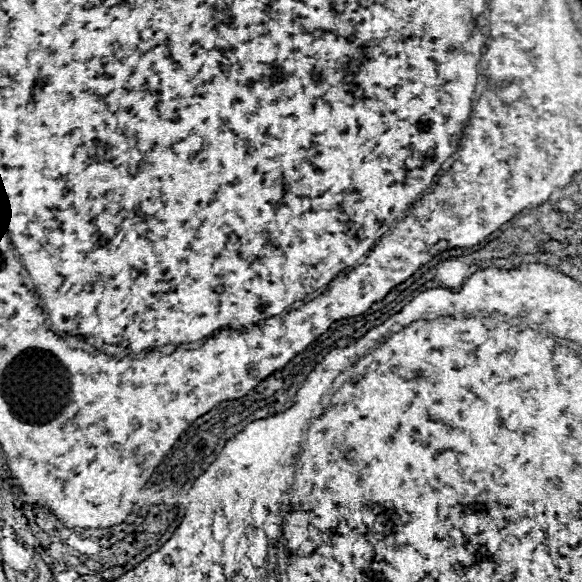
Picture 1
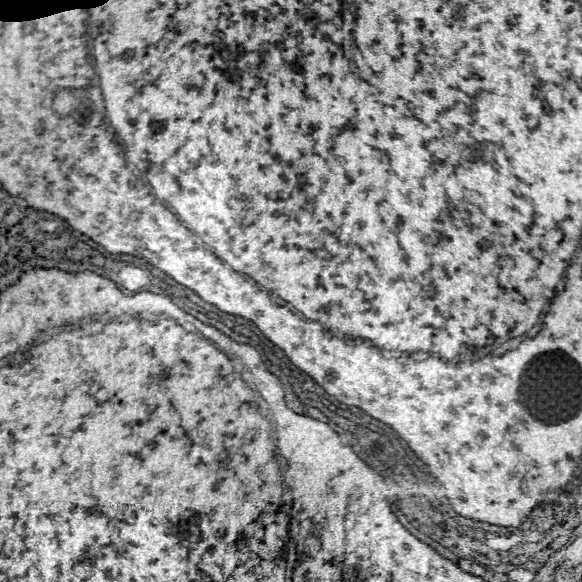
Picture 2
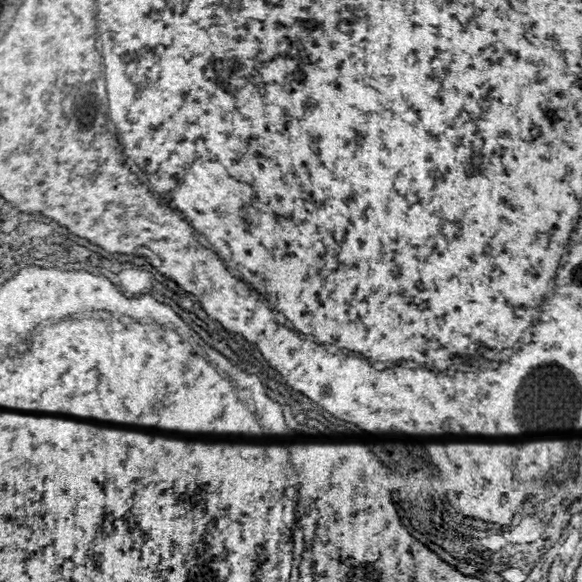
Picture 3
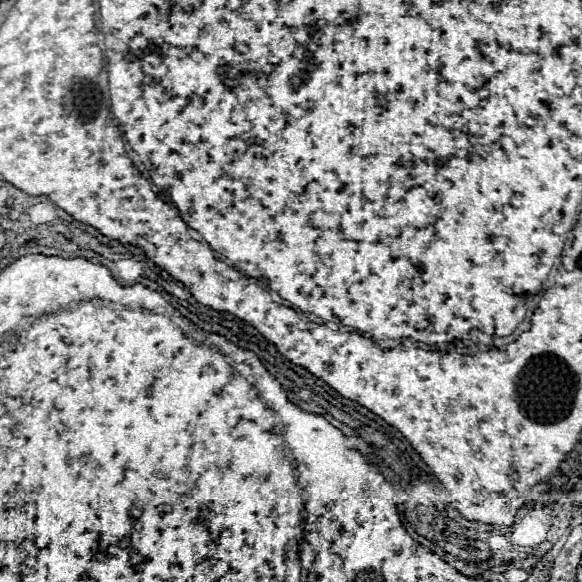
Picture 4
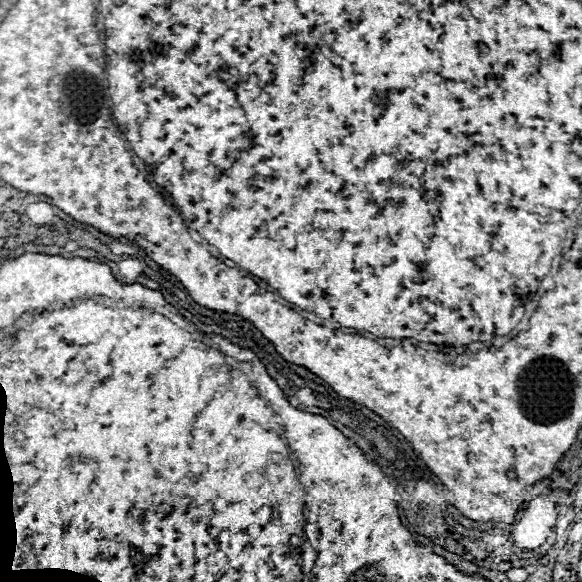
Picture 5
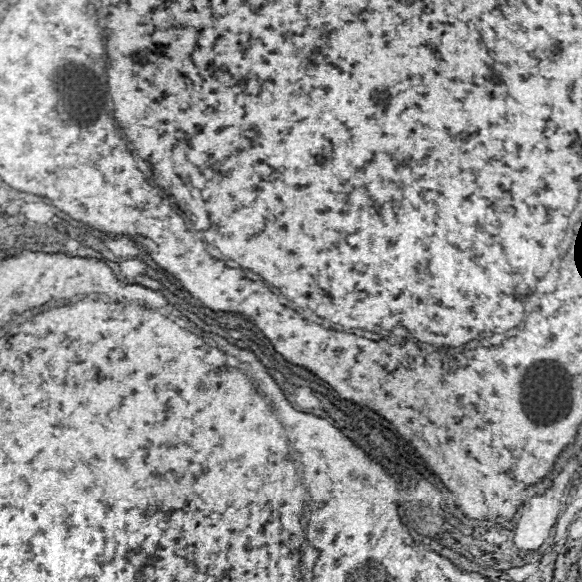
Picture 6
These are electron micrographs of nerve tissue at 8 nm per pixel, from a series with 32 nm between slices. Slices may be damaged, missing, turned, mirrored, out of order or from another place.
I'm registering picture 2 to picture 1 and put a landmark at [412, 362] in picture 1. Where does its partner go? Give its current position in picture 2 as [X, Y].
[171, 360]

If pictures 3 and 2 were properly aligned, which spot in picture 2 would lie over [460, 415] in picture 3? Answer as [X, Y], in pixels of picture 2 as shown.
[466, 400]

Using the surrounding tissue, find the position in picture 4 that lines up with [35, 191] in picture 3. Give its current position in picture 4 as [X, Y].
[42, 176]

